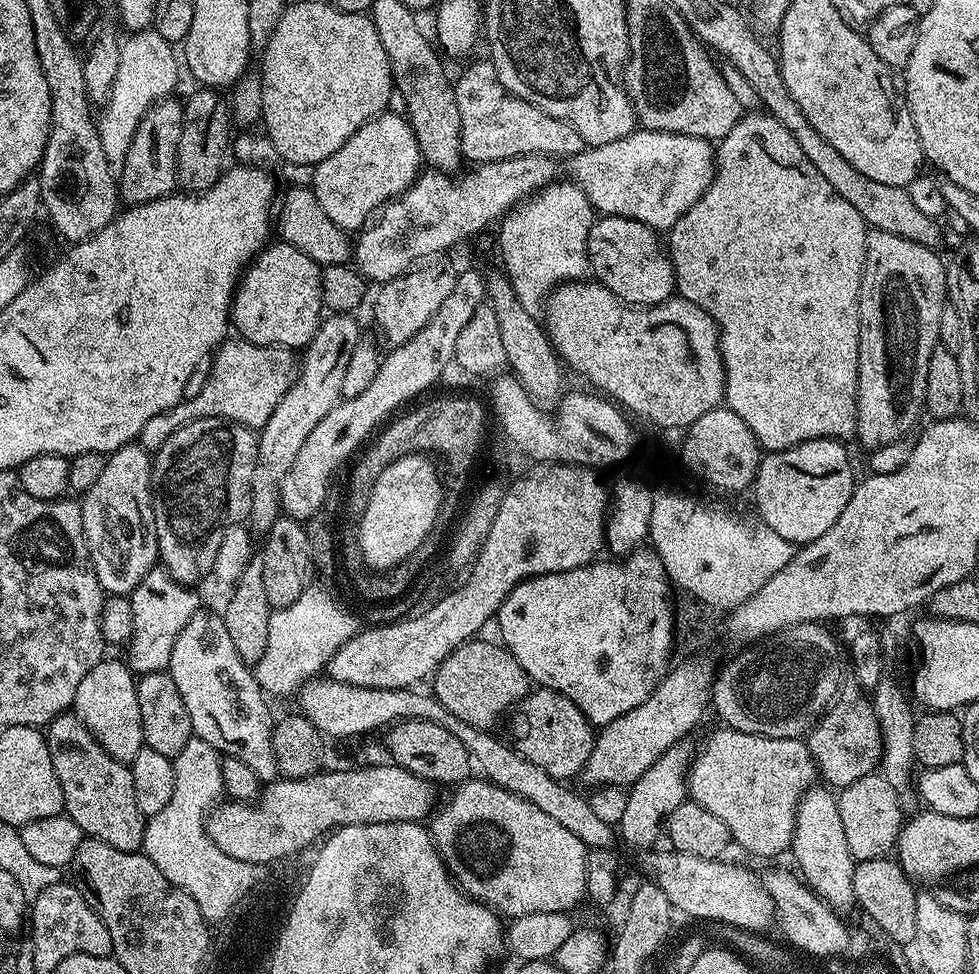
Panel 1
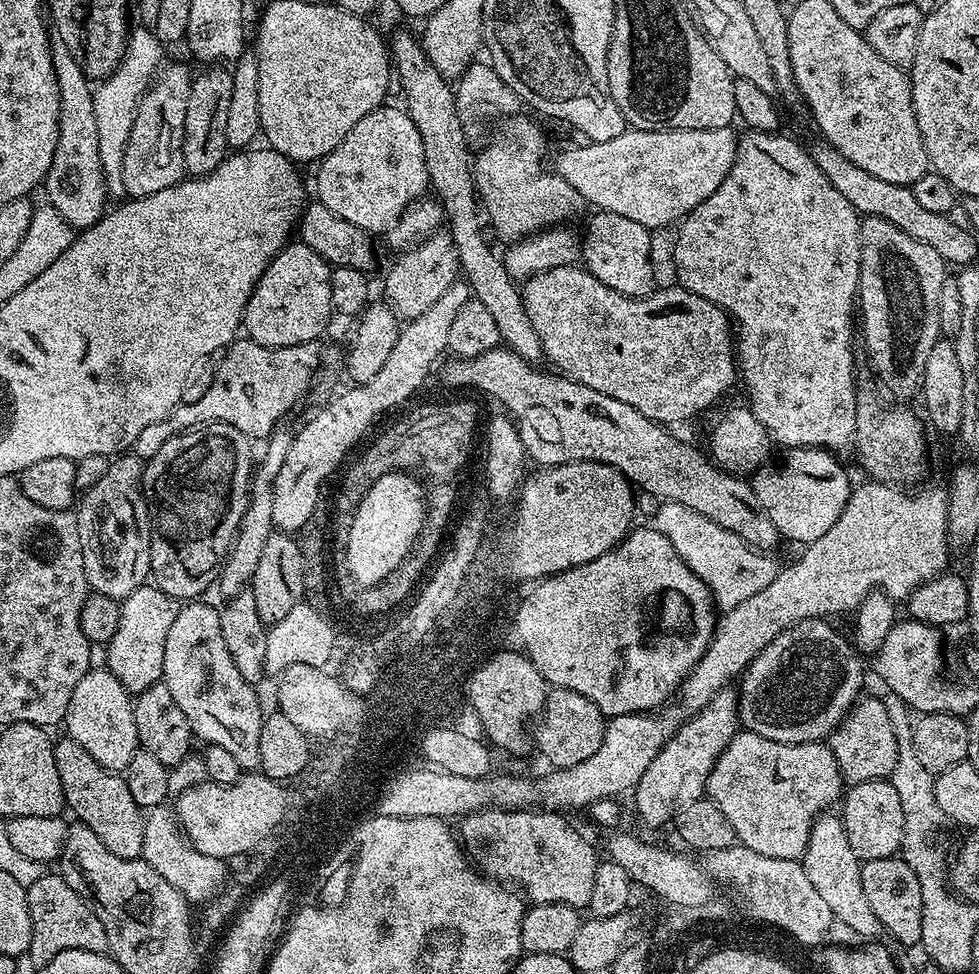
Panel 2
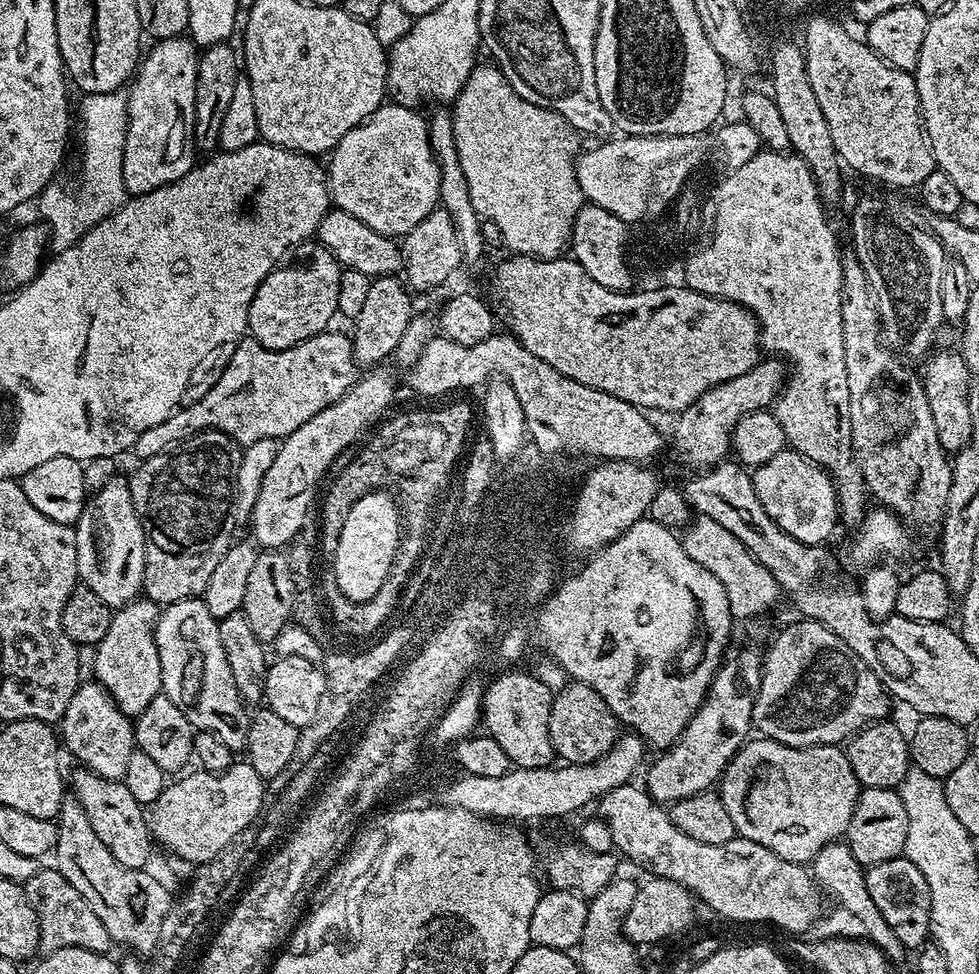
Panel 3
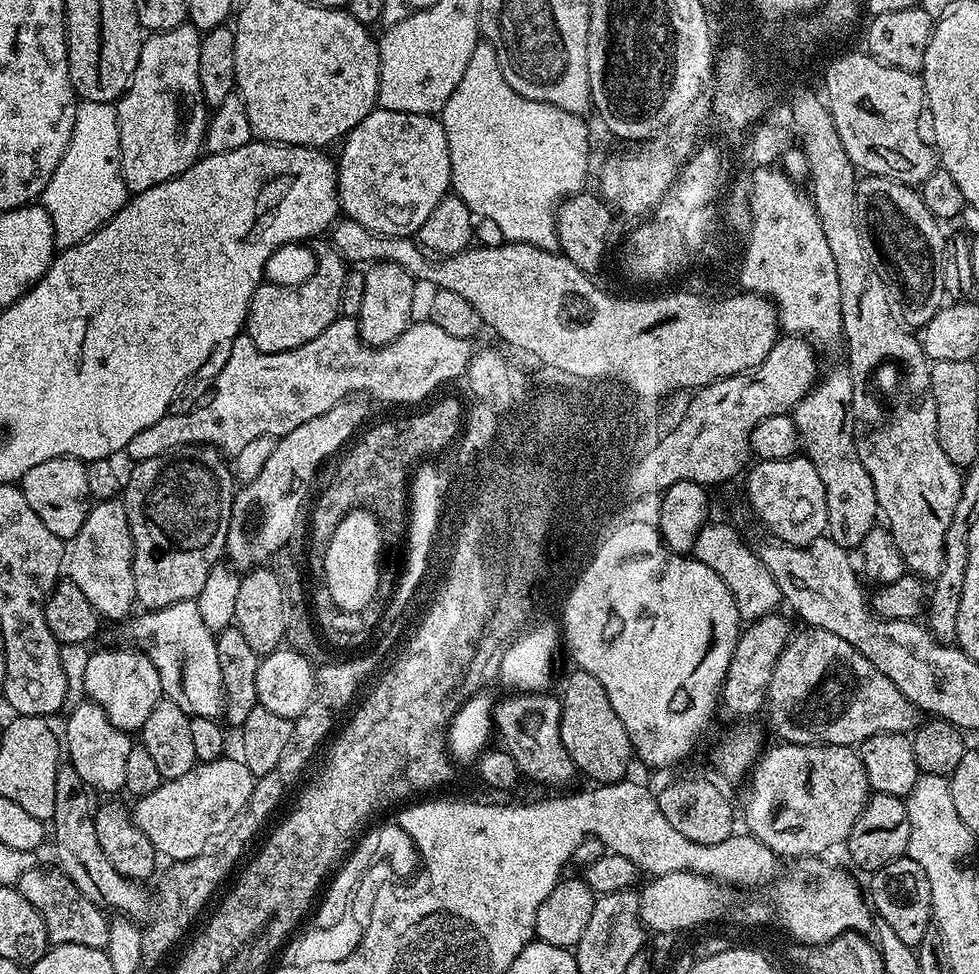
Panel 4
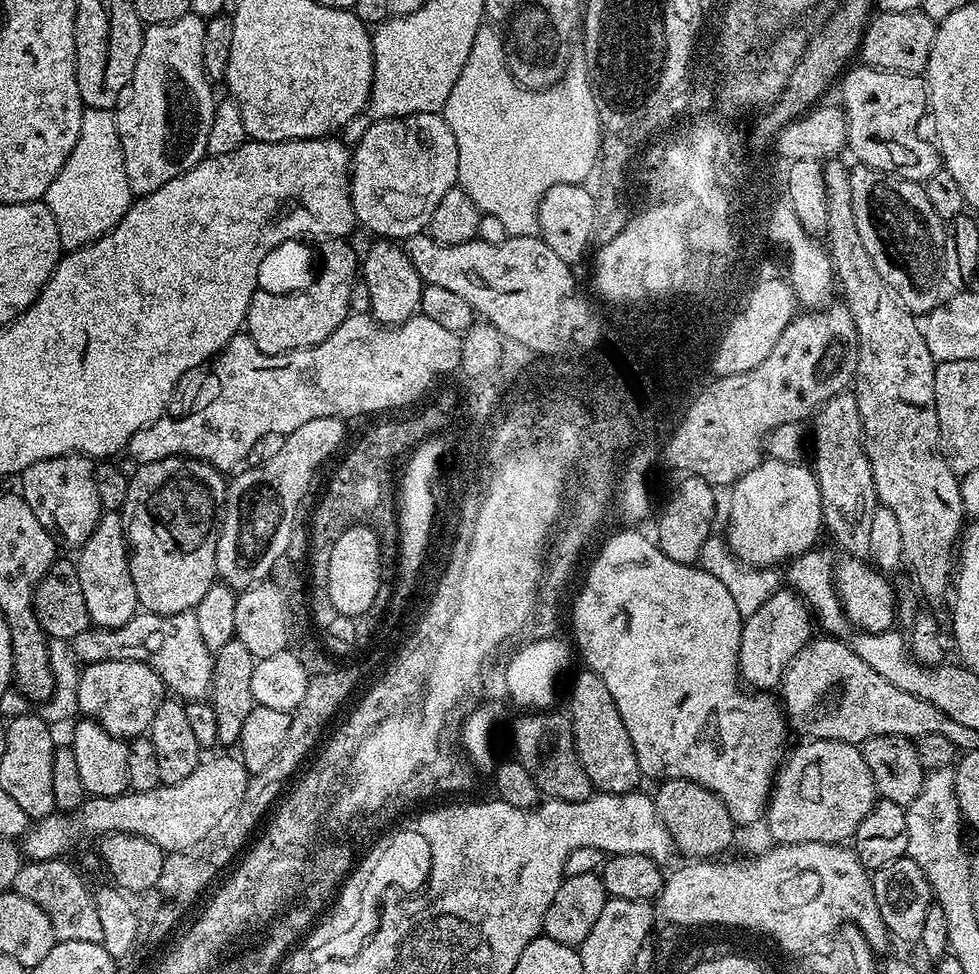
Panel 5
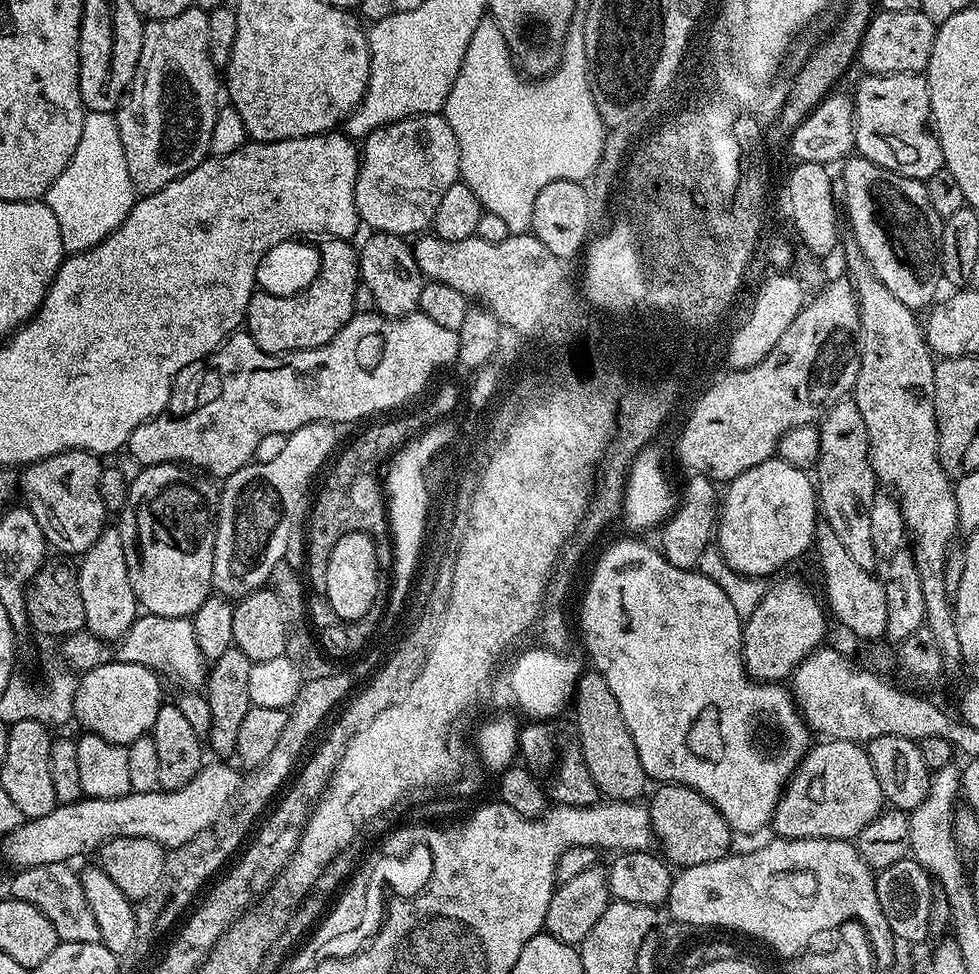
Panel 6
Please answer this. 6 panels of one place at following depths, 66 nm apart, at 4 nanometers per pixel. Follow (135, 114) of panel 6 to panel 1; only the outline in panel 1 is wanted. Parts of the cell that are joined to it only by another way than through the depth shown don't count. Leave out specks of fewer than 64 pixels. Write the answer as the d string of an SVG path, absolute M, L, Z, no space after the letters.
M169 98L156 101L142 118L130 142L130 150L126 150L126 162L118 174L118 196L125 205L145 204L173 195L176 188L178 138L182 138L183 117L183 103L179 99L176 101L176 98Z

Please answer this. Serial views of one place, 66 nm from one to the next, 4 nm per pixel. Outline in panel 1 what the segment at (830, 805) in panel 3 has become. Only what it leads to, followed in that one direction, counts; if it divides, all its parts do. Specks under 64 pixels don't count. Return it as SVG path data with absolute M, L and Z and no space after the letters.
M720 726L717 732L709 734L708 741L701 748L695 749L688 770L688 794L694 803L706 806L710 814L726 822L726 830L730 830L737 845L740 843L746 851L756 856L776 856L791 849L800 799L817 780L816 762L803 739L770 738Z

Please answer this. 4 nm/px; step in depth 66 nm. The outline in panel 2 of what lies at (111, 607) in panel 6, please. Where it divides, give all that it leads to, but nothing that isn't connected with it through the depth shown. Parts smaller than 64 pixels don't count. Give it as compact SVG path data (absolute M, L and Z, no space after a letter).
M120 454L109 463L105 476L95 486L90 486L79 497L75 509L78 522L78 538L82 538L82 562L86 570L88 587L98 594L106 594L114 601L122 602L134 590L149 579L150 542L152 521L148 519L148 504L144 501L144 464L134 454Z

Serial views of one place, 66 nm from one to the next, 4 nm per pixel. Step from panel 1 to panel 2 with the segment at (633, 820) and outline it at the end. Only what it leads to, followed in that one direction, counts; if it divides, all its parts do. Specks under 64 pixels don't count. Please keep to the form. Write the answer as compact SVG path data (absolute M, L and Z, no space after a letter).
M728 686L721 688L718 694L714 694L714 698L710 698L710 702L706 702L706 706L702 706L698 714L689 718L670 737L666 746L658 750L658 758L654 758L646 774L642 774L634 789L636 812L650 827L656 828L667 820L669 823L677 812L705 795L708 776L741 727L738 696L730 689Z

